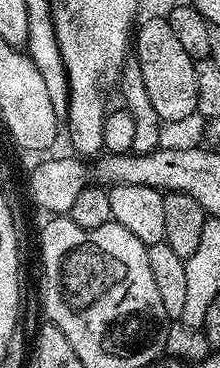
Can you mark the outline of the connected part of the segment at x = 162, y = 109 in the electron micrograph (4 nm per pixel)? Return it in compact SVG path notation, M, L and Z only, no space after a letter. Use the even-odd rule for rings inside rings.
M144 18L138 24L133 35L133 57L141 65L141 77L145 81L145 89L149 92L149 98L153 101L153 109L157 109L157 117L163 122L178 121L183 117L197 112L197 73L195 72L195 60L185 53L181 46L181 40L177 33L173 33L173 25L169 25L166 18Z

